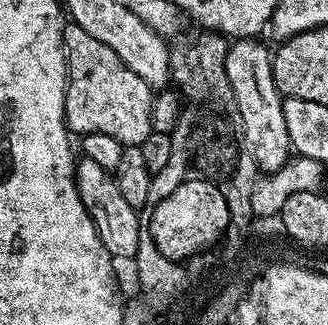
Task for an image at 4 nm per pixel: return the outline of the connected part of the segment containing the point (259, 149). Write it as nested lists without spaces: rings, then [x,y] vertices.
[[[238,38],[226,49],[226,73],[236,94],[236,110],[240,110],[242,129],[249,157],[258,164],[259,173],[271,174],[281,170],[291,159],[292,149],[288,126],[284,126],[283,95],[274,81],[271,49],[266,49],[258,38]]]

